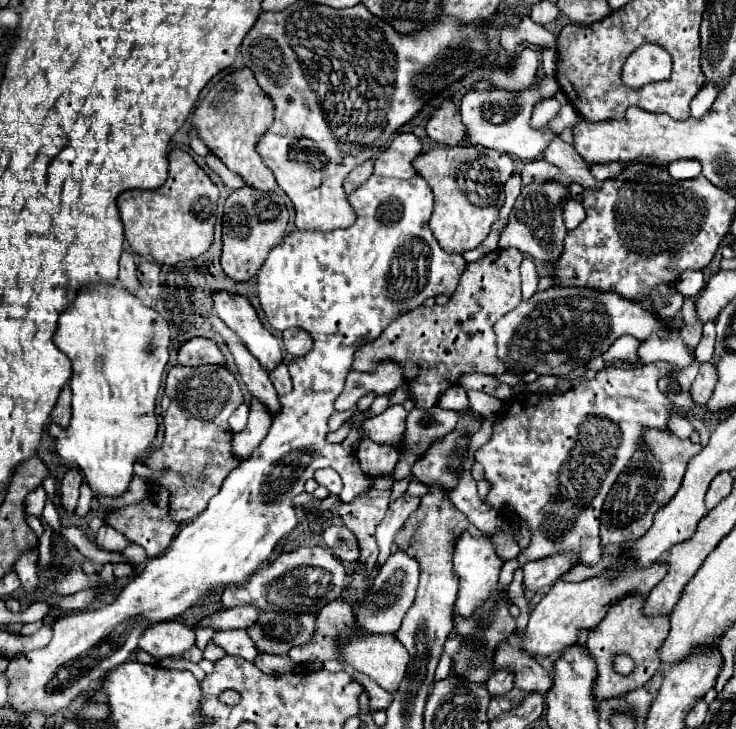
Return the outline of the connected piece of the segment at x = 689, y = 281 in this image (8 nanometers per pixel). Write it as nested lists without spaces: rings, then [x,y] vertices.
[[[689,269],[689,271],[681,273],[681,277],[675,281],[673,287],[675,287],[675,291],[679,291],[681,295],[697,297],[703,285],[705,285],[705,281],[703,281],[703,273],[701,273],[701,271],[693,271],[693,269]]]

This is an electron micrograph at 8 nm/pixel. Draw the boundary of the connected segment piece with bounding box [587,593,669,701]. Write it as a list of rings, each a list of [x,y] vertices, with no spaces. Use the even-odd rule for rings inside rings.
[[[637,593],[637,595],[627,595],[625,599],[617,601],[609,613],[607,619],[603,619],[603,623],[599,623],[597,627],[593,627],[589,631],[589,639],[587,639],[587,649],[593,653],[595,663],[597,663],[597,683],[595,683],[595,695],[597,699],[611,699],[611,697],[619,697],[621,693],[629,693],[637,687],[643,687],[657,671],[661,665],[659,659],[659,647],[663,645],[667,633],[669,633],[669,619],[667,615],[659,615],[659,617],[647,617],[643,613],[647,595]],[[617,653],[627,653],[635,659],[635,671],[627,677],[623,675],[615,675],[615,671],[611,671],[611,659]]]

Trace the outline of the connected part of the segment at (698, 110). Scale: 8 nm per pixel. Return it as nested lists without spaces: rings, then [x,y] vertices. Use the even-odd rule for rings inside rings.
[[[705,85],[705,87],[695,95],[695,99],[691,101],[691,117],[701,117],[701,115],[705,115],[705,111],[713,105],[715,97],[717,97],[715,89]]]

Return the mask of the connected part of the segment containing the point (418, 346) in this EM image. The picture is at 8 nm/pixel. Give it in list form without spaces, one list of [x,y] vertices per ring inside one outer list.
[[[497,249],[483,259],[469,263],[463,271],[463,279],[455,289],[451,301],[443,307],[417,307],[411,315],[401,315],[383,331],[383,339],[369,343],[367,347],[359,347],[359,355],[355,355],[353,369],[359,373],[373,371],[383,361],[393,361],[403,369],[403,377],[409,385],[409,397],[415,401],[415,407],[431,409],[439,397],[459,383],[459,377],[467,373],[485,373],[485,375],[501,375],[507,371],[505,363],[497,357],[495,333],[493,323],[503,317],[507,311],[515,309],[521,303],[521,279],[519,279],[519,265],[523,261],[523,253],[515,249]]]

